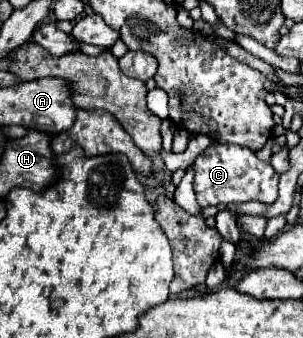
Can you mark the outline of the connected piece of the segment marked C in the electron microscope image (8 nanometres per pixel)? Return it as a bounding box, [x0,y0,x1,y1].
[193,144,279,206]

